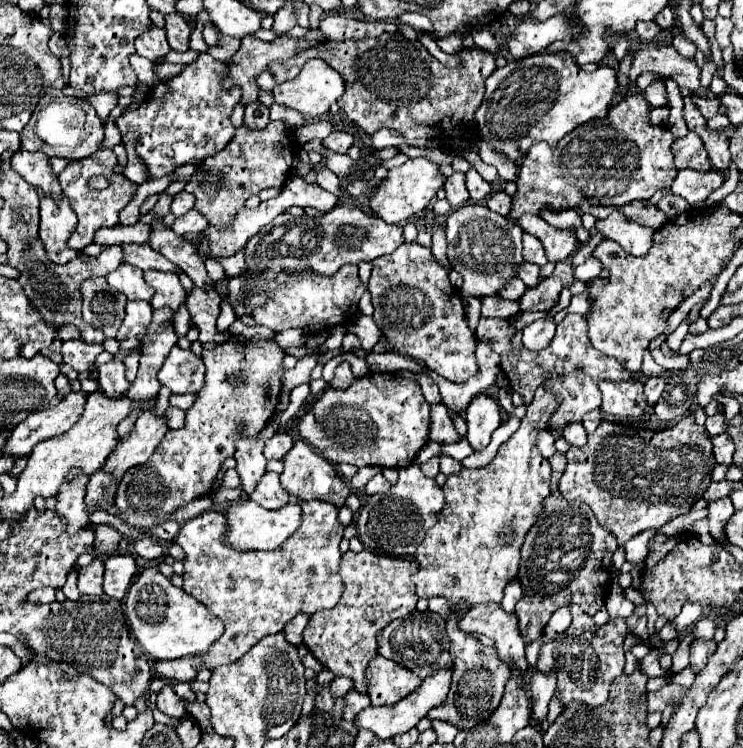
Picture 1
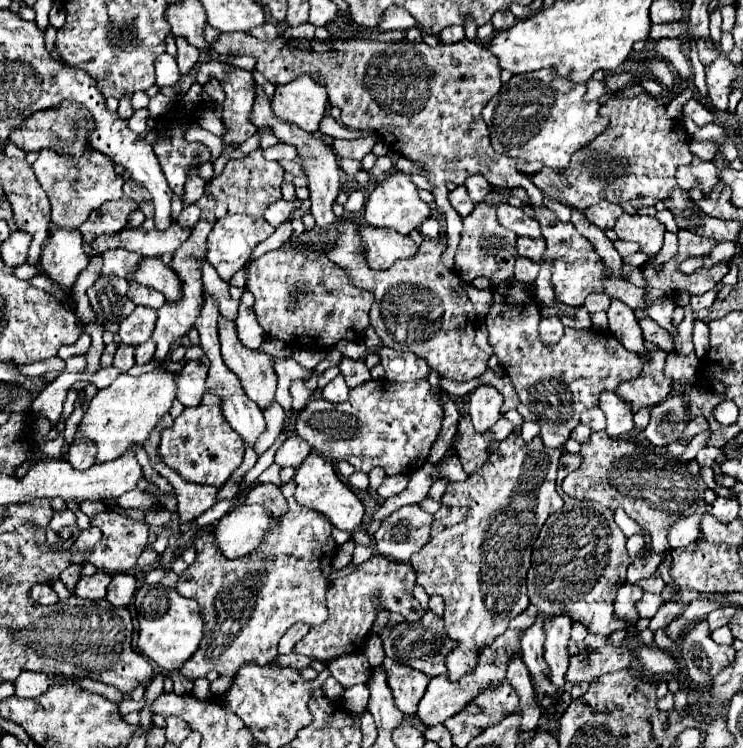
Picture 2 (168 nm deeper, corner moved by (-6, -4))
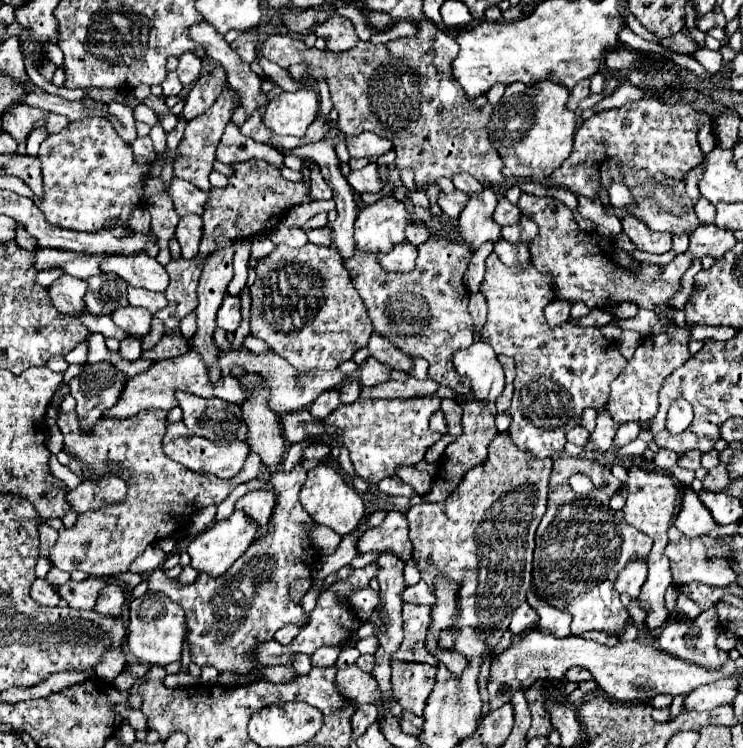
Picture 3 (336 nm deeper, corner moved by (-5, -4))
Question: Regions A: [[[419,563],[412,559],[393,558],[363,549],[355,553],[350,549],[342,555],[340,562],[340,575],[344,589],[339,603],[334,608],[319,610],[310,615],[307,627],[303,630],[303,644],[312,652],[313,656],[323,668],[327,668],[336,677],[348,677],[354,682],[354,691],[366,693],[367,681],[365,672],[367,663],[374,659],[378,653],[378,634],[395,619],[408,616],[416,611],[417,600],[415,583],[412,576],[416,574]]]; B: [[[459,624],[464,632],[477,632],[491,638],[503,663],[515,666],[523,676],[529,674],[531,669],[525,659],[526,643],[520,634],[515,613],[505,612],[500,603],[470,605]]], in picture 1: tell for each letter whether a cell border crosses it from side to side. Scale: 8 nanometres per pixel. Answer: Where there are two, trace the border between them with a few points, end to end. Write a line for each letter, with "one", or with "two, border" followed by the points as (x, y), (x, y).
A: one
B: one

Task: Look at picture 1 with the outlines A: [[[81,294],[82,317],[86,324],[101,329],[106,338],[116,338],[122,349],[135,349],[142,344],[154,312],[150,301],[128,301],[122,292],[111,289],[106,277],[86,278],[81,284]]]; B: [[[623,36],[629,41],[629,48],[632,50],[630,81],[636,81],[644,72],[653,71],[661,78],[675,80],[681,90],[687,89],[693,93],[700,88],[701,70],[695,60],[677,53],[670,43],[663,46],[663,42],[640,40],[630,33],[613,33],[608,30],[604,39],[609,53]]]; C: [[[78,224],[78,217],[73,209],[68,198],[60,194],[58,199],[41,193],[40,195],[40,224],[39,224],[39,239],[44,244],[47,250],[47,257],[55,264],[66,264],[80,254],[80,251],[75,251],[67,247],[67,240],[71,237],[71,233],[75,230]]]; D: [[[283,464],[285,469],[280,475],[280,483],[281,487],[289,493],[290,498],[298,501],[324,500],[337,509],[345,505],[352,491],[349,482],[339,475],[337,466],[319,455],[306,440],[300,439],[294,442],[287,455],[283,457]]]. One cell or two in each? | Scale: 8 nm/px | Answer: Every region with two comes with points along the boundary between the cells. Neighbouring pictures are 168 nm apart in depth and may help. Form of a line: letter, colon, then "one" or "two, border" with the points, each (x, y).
A: two, border (128, 301), (125, 305), (125, 314), (116, 332), (116, 337)
B: one
C: one
D: one

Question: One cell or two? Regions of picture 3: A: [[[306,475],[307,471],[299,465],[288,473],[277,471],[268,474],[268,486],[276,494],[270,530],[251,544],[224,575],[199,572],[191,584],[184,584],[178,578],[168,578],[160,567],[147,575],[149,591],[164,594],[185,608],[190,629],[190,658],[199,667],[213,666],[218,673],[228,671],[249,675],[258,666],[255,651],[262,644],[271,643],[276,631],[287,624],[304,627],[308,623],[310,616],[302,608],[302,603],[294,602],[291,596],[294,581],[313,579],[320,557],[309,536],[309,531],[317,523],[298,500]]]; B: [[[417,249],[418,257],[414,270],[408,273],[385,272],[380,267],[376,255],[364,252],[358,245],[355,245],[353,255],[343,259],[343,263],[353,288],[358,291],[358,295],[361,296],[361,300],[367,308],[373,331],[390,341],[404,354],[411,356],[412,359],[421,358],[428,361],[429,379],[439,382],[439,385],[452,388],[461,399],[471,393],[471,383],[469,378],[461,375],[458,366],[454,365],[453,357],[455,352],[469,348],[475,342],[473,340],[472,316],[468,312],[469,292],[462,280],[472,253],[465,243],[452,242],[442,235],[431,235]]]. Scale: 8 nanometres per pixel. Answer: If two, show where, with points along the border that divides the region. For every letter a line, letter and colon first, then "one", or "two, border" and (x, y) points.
A: one
B: one

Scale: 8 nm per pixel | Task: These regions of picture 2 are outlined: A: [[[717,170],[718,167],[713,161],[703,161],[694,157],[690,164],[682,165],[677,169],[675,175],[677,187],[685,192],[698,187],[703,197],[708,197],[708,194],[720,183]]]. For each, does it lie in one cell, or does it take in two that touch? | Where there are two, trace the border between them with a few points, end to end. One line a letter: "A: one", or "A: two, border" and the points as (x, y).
A: one

